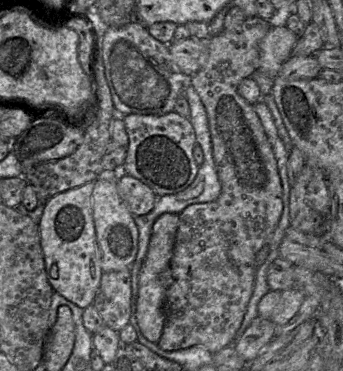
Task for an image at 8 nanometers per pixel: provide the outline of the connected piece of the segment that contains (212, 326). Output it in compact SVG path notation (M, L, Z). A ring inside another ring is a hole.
M254 16L246 18L233 31L223 30L210 36L205 40L206 61L190 78L190 84L199 94L207 111L221 193L212 202L189 205L178 214L179 224L170 261L172 282L165 294L165 321L157 342L165 351L199 346L214 354L234 343L254 287L256 254L274 232L282 214L282 185L273 149L254 106L238 93L240 82L251 77L259 67L259 45L270 28L267 20Z

